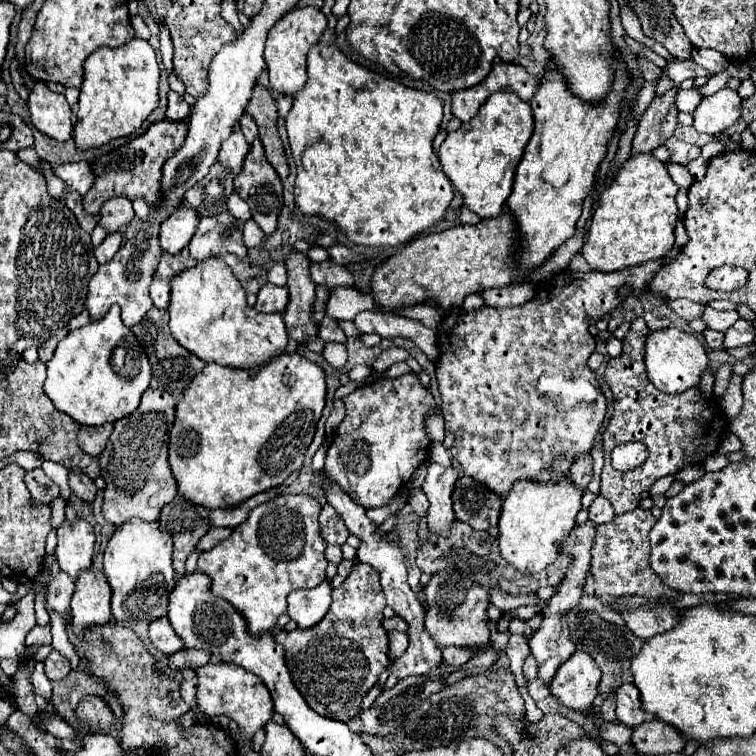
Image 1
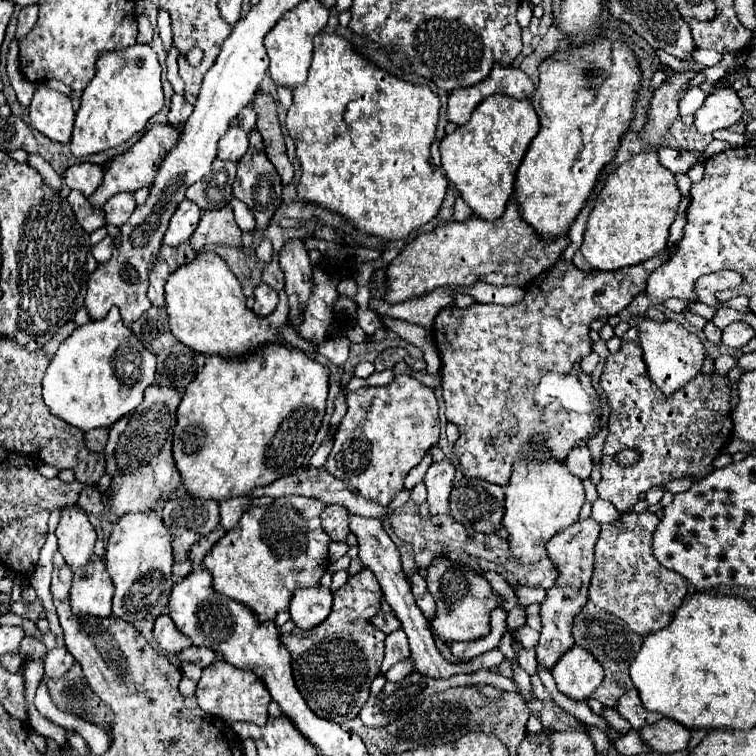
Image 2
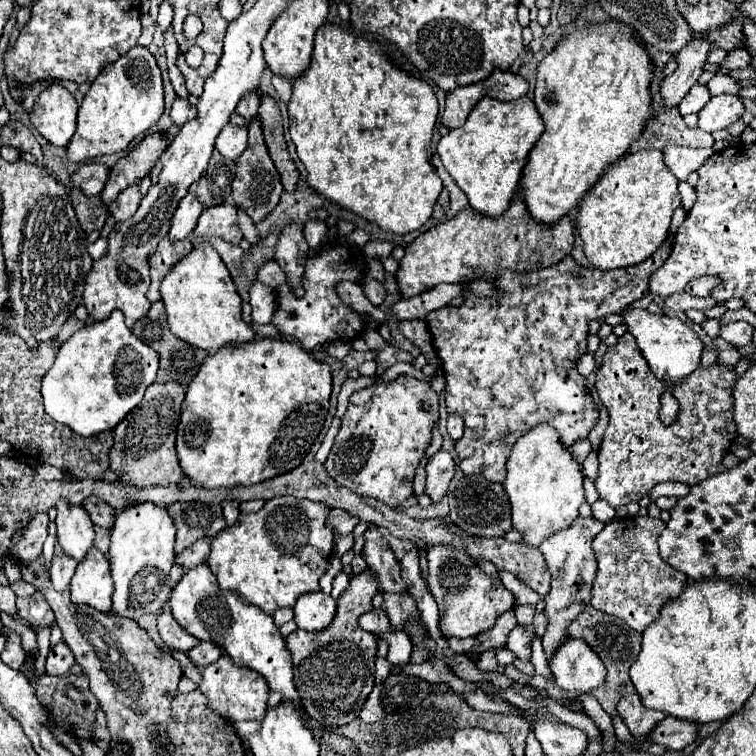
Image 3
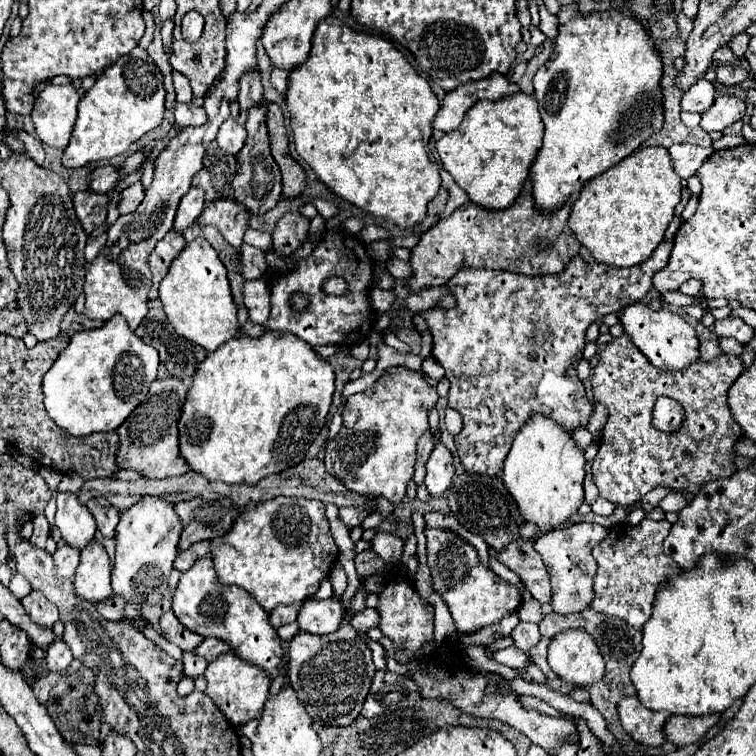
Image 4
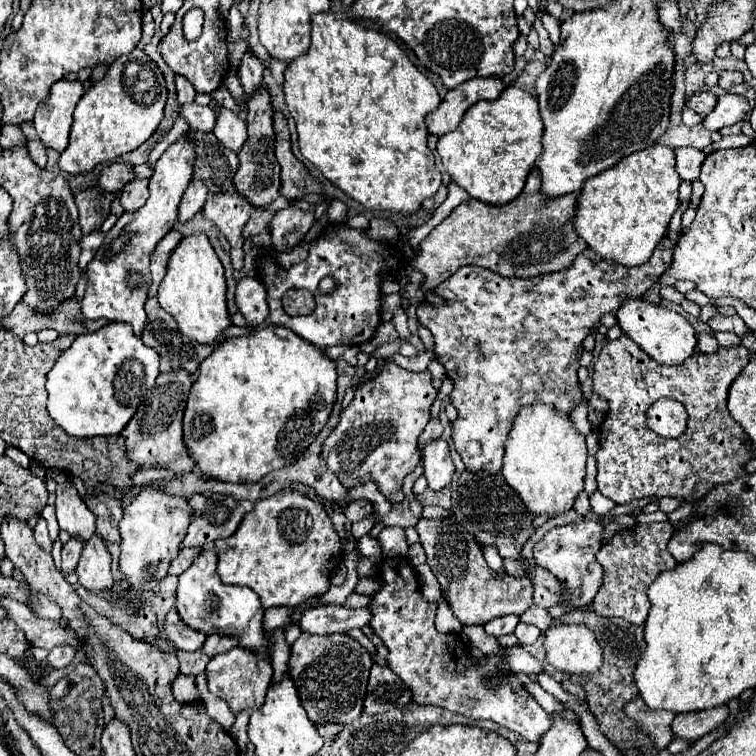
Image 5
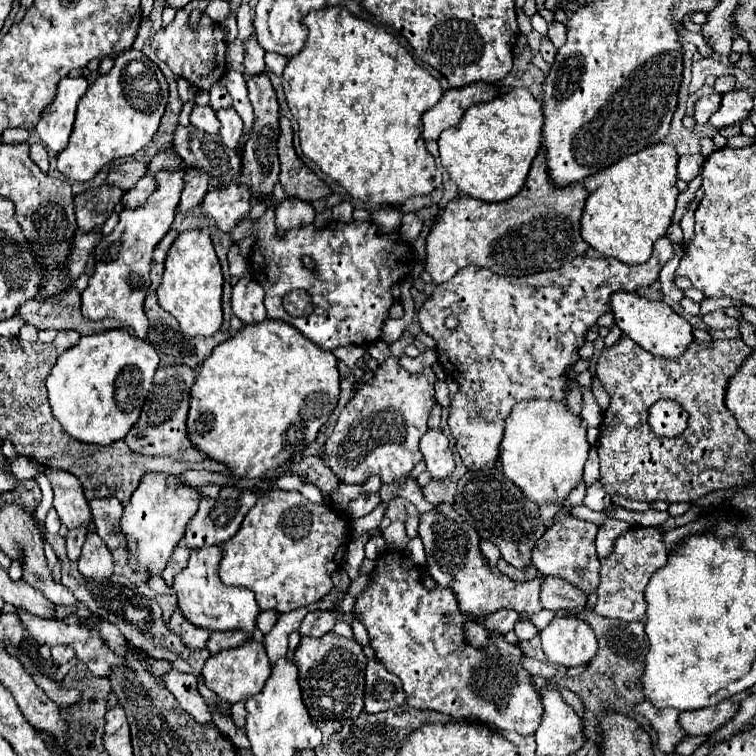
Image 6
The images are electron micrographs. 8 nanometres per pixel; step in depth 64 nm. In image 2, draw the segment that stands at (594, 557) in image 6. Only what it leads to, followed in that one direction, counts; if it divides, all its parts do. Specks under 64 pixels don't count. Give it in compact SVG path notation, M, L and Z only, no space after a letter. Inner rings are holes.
M588 518L588 520L578 520L574 526L562 530L546 544L548 556L550 556L550 560L554 560L560 576L558 576L556 584L548 590L546 600L540 606L542 630L540 630L540 640L536 644L536 658L542 668L552 670L552 666L556 666L558 658L562 658L562 654L566 654L566 650L570 650L574 646L570 626L572 626L572 618L588 602L588 586L590 586L592 562L594 562L594 544L598 540L598 534L600 534L600 524L592 518Z

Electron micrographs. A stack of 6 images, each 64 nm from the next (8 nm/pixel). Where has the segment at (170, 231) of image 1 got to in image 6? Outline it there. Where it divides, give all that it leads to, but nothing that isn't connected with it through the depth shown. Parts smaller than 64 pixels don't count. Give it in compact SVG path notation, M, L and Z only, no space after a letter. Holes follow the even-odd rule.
M188 168L186 170L186 178L184 178L184 190L182 190L182 198L180 198L178 210L182 214L194 210L196 206L200 206L202 198L206 196L206 192L208 192L208 176L198 172L198 170Z

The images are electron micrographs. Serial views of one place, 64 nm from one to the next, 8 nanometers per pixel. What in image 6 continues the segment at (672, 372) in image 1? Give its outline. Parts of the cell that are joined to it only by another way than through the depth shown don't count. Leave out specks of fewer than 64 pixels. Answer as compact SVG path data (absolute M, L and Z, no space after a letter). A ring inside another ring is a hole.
M616 292L612 296L612 314L616 326L626 336L630 336L636 344L640 344L644 350L648 350L658 358L680 358L694 340L692 326L664 302L646 300L632 292ZM658 400L650 408L648 422L650 422L650 428L654 430L654 434L674 438L686 430L688 414L674 400Z

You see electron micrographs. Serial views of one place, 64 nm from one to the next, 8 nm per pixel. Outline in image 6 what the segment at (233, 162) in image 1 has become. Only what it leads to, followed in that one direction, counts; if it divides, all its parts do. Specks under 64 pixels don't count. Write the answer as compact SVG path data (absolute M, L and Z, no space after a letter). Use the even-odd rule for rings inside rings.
M222 108L222 110L216 112L216 116L218 116L218 120L220 120L220 130L218 130L218 134L220 134L222 142L224 142L228 148L234 148L234 150L236 150L236 148L238 148L238 142L240 142L240 138L242 138L242 130L244 130L242 118L238 118L238 114L236 114L234 108Z

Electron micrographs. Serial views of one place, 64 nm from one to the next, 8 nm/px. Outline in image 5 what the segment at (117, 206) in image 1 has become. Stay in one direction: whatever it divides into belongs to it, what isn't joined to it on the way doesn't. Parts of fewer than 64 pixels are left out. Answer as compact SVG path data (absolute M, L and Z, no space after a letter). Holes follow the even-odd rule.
M132 180L122 188L120 202L126 212L138 210L148 198L148 180Z

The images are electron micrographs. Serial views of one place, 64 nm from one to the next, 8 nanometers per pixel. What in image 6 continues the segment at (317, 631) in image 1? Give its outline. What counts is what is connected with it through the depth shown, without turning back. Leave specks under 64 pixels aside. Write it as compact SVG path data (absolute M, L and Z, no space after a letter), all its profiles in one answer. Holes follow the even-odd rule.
M326 634L322 638L302 636L292 660L298 666L302 698L314 722L358 718L358 714L364 708L364 672L368 662L358 642L336 634Z

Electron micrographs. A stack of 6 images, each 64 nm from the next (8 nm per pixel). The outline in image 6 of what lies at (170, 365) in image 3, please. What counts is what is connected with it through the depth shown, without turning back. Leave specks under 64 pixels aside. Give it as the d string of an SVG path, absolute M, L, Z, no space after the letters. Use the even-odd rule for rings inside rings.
M148 296L144 302L144 312L150 320L148 342L156 346L162 354L172 356L176 364L186 364L196 368L202 360L210 356L214 346L228 338L226 330L220 330L212 338L190 338L180 332L180 326L172 314L160 308L156 296Z

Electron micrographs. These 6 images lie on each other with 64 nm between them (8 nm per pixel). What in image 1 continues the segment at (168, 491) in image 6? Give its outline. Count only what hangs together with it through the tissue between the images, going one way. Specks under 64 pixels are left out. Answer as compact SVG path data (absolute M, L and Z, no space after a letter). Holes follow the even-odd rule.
M132 518L122 528L114 532L106 550L104 550L104 574L112 588L112 614L116 620L142 620L154 622L166 614L168 596L174 590L174 568L172 568L172 538L158 530L158 522L144 522L140 518Z

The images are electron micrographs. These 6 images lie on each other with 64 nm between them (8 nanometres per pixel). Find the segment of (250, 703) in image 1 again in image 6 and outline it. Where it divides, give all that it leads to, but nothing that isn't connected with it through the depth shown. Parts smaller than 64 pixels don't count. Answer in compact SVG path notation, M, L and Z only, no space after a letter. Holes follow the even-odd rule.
M244 642L242 646L222 650L214 656L210 656L208 662L204 664L202 674L204 674L206 686L210 686L210 690L214 690L214 694L218 694L218 698L222 698L224 702L230 702L234 706L238 702L244 702L246 698L260 694L260 690L264 688L266 680L272 674L272 666L270 666L270 660L266 656L266 648L262 642Z

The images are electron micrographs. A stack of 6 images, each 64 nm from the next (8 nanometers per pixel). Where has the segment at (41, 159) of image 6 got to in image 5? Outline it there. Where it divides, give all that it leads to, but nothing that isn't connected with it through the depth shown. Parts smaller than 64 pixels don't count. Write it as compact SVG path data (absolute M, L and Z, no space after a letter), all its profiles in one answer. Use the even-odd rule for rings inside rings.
M28 140L28 142L26 142L26 148L28 148L28 152L30 152L30 158L32 158L40 168L44 168L44 164L46 164L46 148L44 148L44 144L42 144L40 140Z

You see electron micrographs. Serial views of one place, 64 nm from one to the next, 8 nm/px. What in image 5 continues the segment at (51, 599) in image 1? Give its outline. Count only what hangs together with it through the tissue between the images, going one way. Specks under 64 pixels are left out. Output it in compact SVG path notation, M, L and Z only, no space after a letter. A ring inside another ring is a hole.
M70 538L70 542L62 546L62 572L64 574L70 574L76 570L82 548L84 548L84 544L78 538Z

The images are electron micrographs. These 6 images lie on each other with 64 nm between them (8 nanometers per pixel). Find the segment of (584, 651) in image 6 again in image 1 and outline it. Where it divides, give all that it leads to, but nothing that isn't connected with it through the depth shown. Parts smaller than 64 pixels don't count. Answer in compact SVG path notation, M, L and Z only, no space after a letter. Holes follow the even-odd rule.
M576 652L558 668L550 682L550 694L568 710L586 714L598 696L600 668L586 652Z

